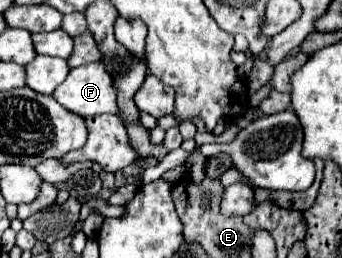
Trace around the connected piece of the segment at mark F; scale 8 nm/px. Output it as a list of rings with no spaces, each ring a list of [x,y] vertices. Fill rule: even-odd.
[[[99,61],[71,69],[67,79],[53,91],[53,97],[61,107],[81,117],[117,113],[113,77]]]

